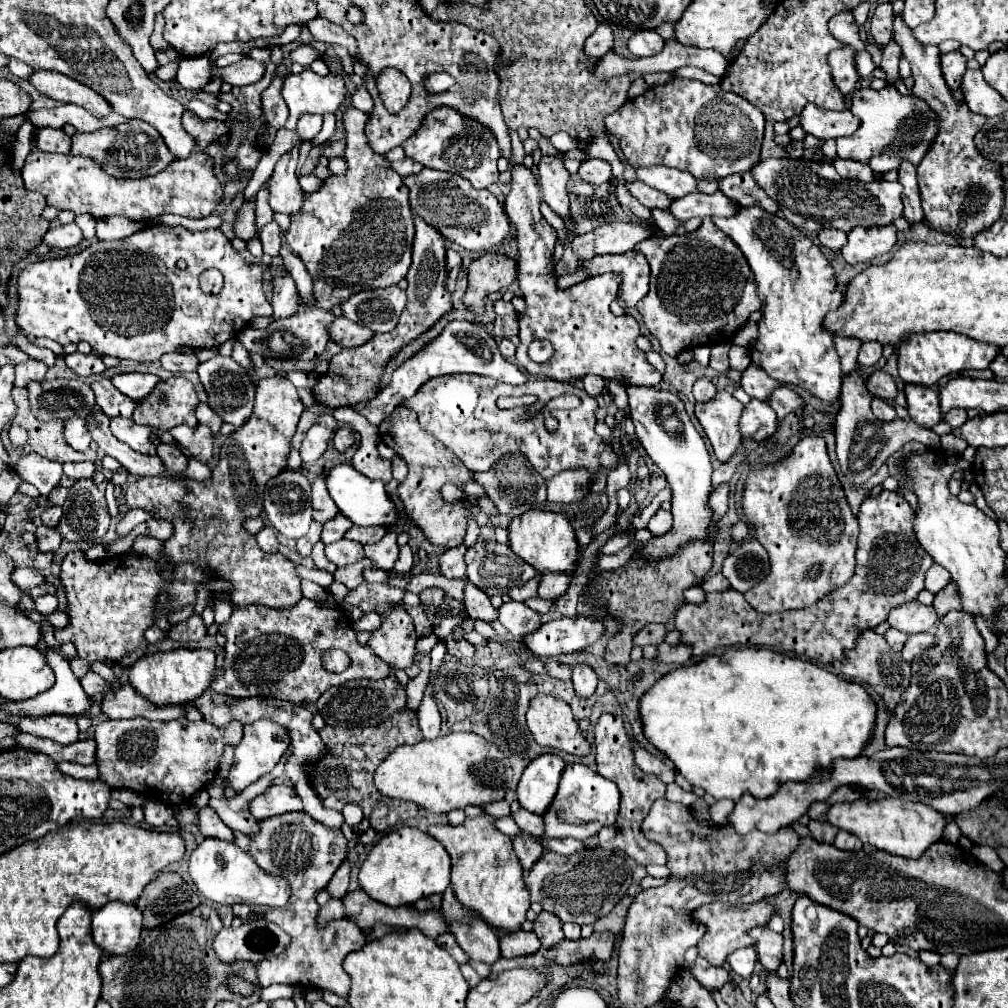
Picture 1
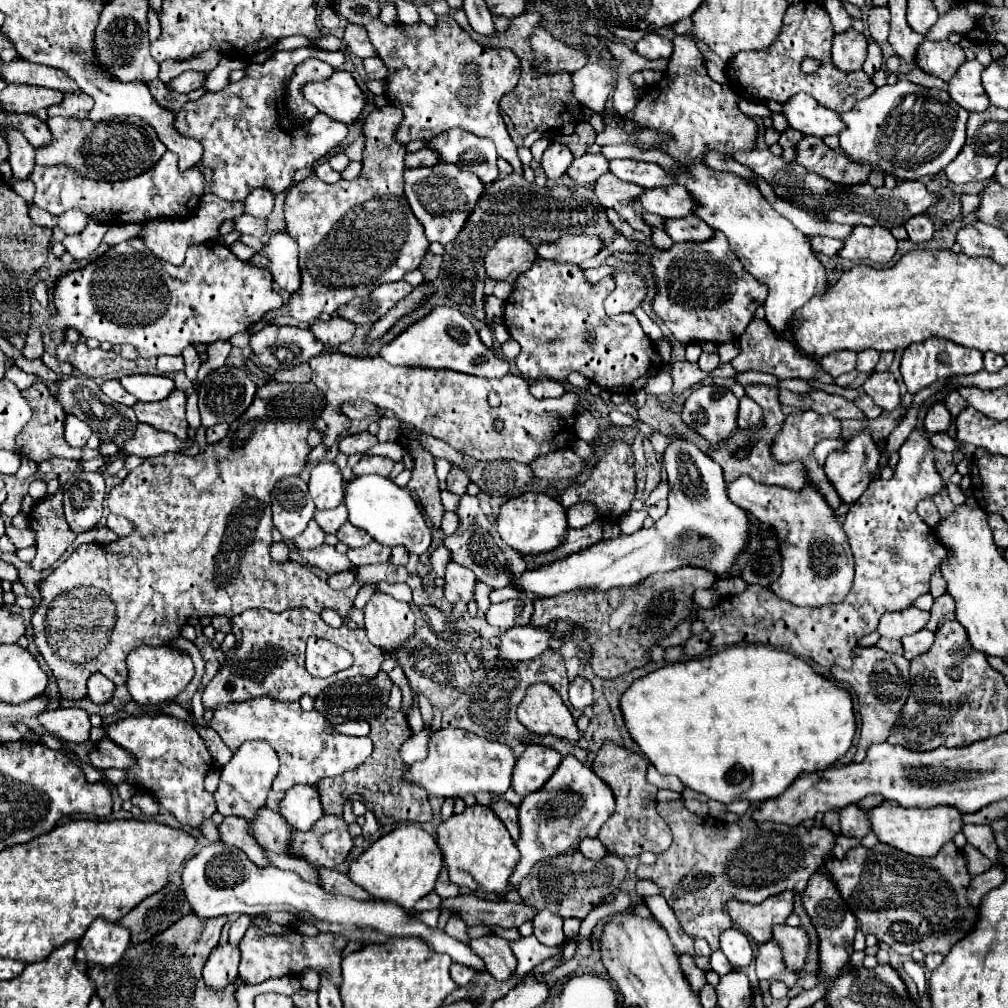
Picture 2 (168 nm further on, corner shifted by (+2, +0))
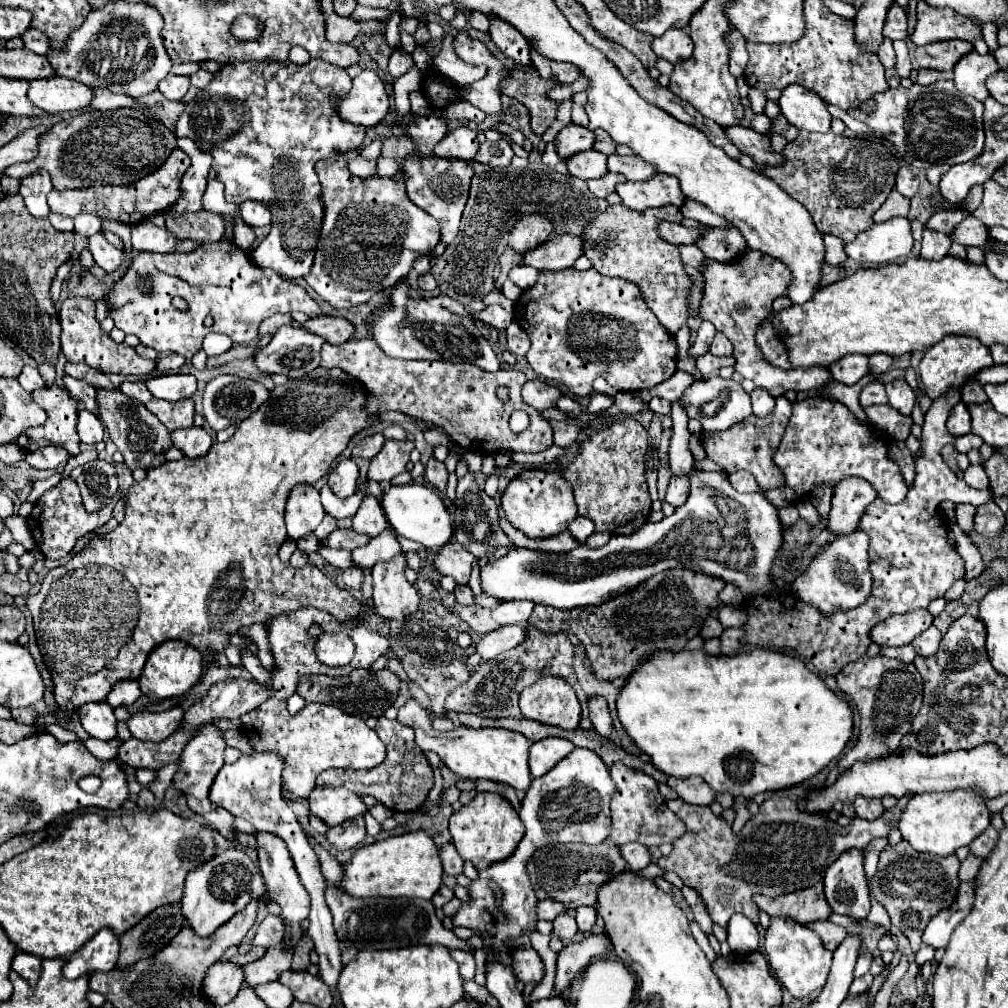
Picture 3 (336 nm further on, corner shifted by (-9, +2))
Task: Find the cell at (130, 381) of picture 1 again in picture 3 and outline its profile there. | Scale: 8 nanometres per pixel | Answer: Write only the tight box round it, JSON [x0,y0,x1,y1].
[145,375,197,401]

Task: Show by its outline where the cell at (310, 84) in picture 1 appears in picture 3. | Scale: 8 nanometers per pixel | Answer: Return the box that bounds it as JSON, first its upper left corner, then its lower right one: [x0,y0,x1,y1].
[335,71,389,125]

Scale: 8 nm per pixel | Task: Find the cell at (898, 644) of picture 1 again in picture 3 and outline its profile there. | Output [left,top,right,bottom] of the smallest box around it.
[881,645,915,663]

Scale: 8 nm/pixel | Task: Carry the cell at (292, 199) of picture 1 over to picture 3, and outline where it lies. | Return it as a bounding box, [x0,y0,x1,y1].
[239,201,271,227]

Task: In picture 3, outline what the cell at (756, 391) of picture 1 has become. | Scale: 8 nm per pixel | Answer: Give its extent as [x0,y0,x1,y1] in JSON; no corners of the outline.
[703,397,791,491]

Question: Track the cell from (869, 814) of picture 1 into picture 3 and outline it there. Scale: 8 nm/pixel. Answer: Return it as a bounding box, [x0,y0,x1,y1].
[899,791,991,857]

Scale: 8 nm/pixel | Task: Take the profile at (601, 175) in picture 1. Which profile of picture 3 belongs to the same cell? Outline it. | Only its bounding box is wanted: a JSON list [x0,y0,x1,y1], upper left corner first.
[565,151,607,179]

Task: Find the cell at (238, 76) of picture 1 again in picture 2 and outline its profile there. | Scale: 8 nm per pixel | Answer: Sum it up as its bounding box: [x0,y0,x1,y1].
[168,71,206,93]

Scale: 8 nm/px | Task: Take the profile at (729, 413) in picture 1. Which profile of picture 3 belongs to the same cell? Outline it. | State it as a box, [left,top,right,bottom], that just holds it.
[679,377,751,431]

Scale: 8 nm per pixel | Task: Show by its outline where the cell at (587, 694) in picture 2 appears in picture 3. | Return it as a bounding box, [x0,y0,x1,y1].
[589,699,611,739]

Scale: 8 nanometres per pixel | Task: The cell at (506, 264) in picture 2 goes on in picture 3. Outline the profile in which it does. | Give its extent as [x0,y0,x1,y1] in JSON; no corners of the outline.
[509,215,553,253]

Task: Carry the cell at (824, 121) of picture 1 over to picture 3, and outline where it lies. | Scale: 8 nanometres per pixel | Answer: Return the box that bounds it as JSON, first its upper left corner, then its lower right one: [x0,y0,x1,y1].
[777,85,831,133]

